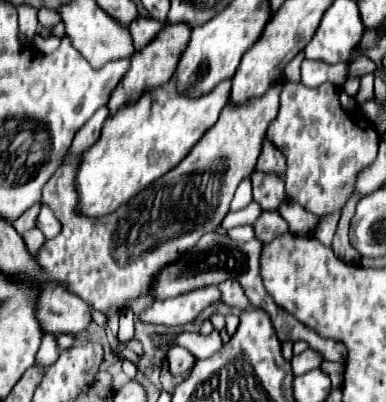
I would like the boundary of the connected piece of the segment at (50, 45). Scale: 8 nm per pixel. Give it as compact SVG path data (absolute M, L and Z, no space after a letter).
M36 33L33 38L33 45L37 50L48 55L58 49L60 40L58 37L42 37L42 35Z

